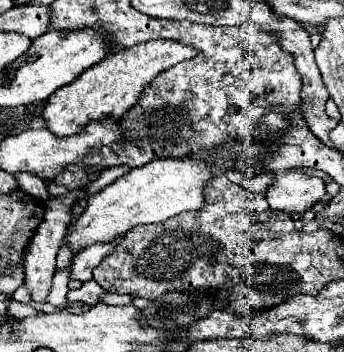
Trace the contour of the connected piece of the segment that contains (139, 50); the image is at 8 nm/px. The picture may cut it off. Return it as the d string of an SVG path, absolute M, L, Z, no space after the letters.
M152 39L152 41L144 41L120 51L112 51L104 61L86 69L76 81L62 87L48 99L46 107L42 109L46 125L56 135L72 135L84 129L88 121L98 121L100 117L106 117L106 115L122 117L130 107L138 103L144 89L162 71L170 69L172 65L184 59L196 57L196 53L200 51L174 39Z

